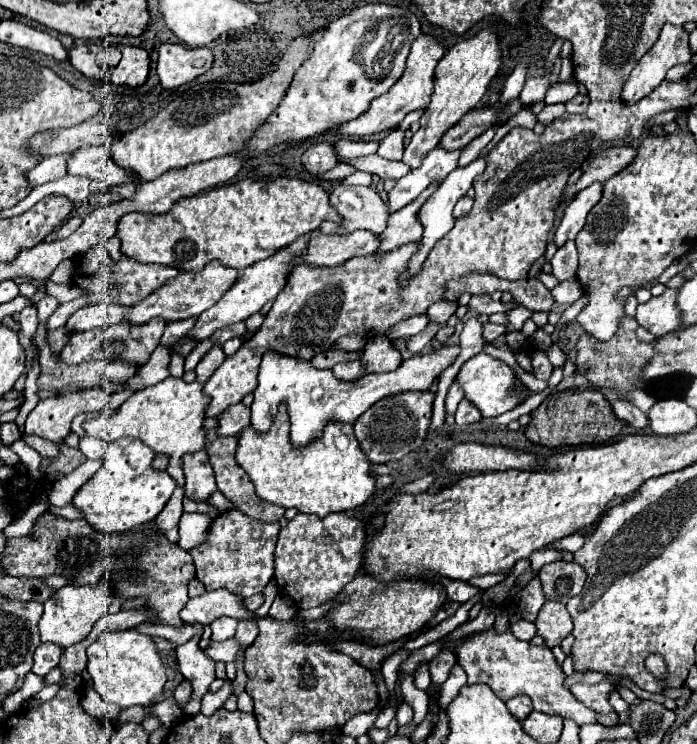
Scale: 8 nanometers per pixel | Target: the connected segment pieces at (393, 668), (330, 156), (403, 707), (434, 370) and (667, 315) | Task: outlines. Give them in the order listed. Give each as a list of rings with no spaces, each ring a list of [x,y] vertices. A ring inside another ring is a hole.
[[[399,649],[388,657],[382,664],[381,672],[385,678],[385,684],[389,691],[388,705],[393,706],[396,703],[395,685],[397,681],[397,670],[400,664],[406,660],[410,652],[405,649]]]
[[[320,142],[320,144],[314,144],[310,148],[304,150],[302,154],[302,164],[304,168],[310,172],[310,174],[322,174],[330,168],[334,168],[338,162],[336,158],[336,152],[334,152],[334,146],[328,144],[328,142]]]
[[[402,702],[402,704],[398,706],[398,712],[396,712],[396,720],[398,720],[398,724],[400,724],[400,726],[406,726],[406,724],[412,720],[412,714],[414,714],[412,706],[410,706],[408,702]]]
[[[442,346],[432,354],[416,354],[410,356],[410,360],[402,360],[400,368],[392,372],[366,374],[354,382],[344,382],[338,380],[332,374],[332,370],[318,370],[308,360],[268,350],[262,356],[258,386],[254,390],[252,428],[268,430],[278,412],[278,406],[284,402],[288,406],[290,424],[292,424],[290,438],[294,446],[304,446],[320,438],[320,432],[328,420],[340,420],[352,424],[354,420],[358,420],[362,412],[366,412],[376,400],[384,396],[392,396],[396,392],[406,392],[406,390],[428,390],[438,380],[438,376],[458,358],[458,354],[460,346]]]
[[[666,288],[666,292],[658,298],[650,298],[646,304],[638,304],[636,320],[642,328],[652,332],[654,336],[664,336],[666,332],[674,332],[676,324],[680,324],[680,312],[676,312],[676,290]]]

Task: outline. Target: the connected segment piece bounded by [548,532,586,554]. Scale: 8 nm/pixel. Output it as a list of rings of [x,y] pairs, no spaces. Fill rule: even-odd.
[[[576,532],[576,534],[570,534],[570,536],[566,536],[566,538],[560,538],[560,540],[556,540],[556,542],[552,542],[548,548],[554,548],[554,550],[564,550],[564,552],[576,552],[576,550],[580,550],[582,546],[584,546],[584,542],[586,542],[586,538],[580,534],[580,532]]]

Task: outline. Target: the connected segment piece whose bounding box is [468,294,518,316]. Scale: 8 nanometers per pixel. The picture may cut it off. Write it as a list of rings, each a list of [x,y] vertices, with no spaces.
[[[474,294],[468,306],[470,306],[472,310],[476,310],[480,316],[490,316],[490,314],[494,314],[494,312],[508,312],[508,310],[516,308],[518,302],[512,300],[512,302],[504,304],[504,302],[494,302],[488,294]]]

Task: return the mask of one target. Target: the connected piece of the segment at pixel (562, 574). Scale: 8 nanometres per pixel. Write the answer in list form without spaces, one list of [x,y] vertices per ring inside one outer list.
[[[560,560],[542,566],[538,578],[542,582],[542,590],[548,600],[558,600],[566,604],[572,596],[576,596],[582,590],[586,582],[586,572],[576,562]]]

